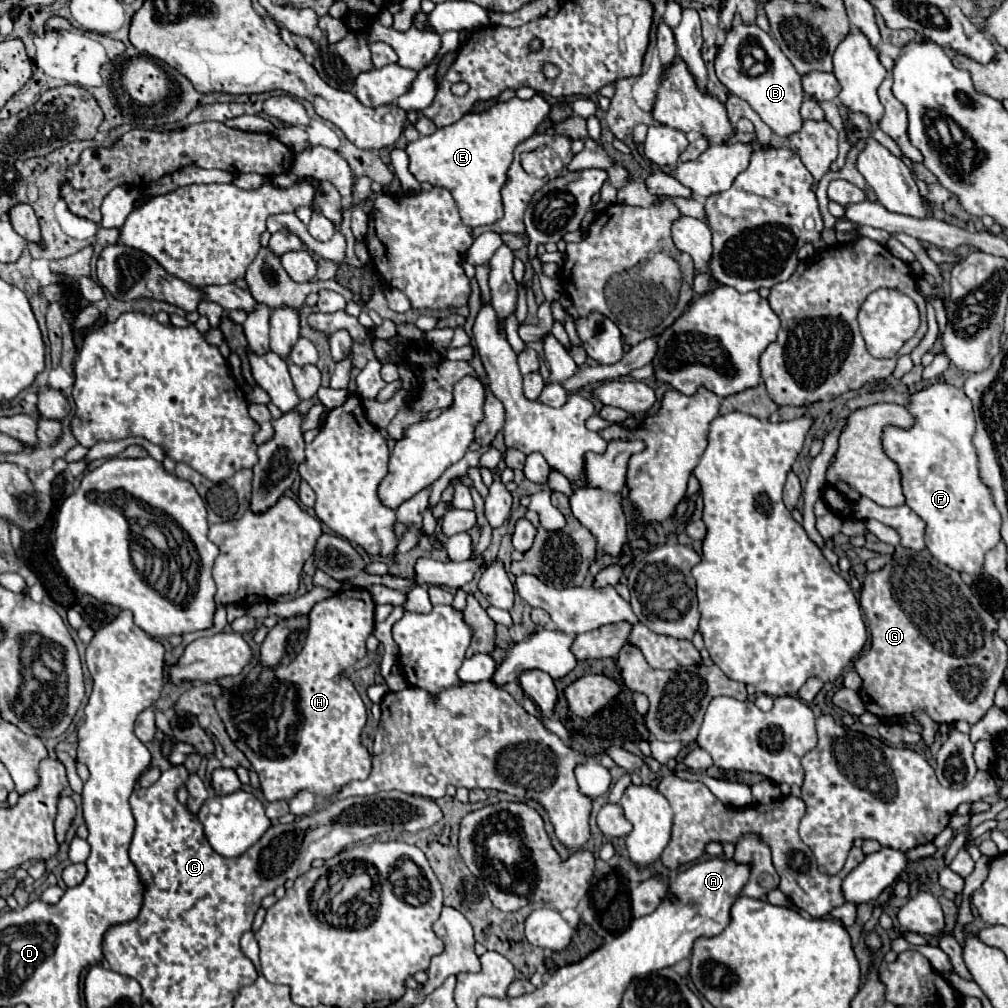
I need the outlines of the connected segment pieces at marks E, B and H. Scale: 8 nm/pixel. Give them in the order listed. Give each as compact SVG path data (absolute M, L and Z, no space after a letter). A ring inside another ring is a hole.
M536 93L532 99L512 97L504 103L494 103L482 113L466 113L456 123L408 143L410 173L420 183L446 187L456 199L464 225L490 225L502 217L500 189L506 183L514 147L536 133L548 111L548 101Z
M734 19L734 27L730 27L730 31L726 31L724 43L718 47L718 53L716 53L716 59L714 59L714 69L716 69L716 75L718 75L720 83L726 85L732 95L748 101L750 107L760 115L760 119L774 133L790 135L790 133L796 133L802 127L800 103L804 99L804 91L802 91L800 75L792 67L790 59L774 43L774 39L764 29L760 29L756 23L746 25L746 23L738 23L738 19ZM744 43L756 43L768 55L766 73L762 73L760 77L748 77L748 75L744 75L744 71L740 67L740 47Z
M365 589L340 591L316 603L310 617L306 643L290 667L276 671L254 665L242 683L216 699L216 711L222 717L234 745L248 757L260 777L260 789L268 801L292 799L296 791L308 789L324 799L354 779L366 779L372 765L370 753L362 747L360 735L366 725L366 707L354 685L344 677L344 669L366 655L366 639L374 631L374 601Z

